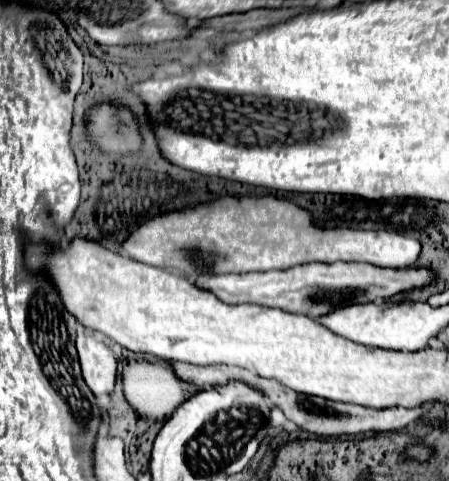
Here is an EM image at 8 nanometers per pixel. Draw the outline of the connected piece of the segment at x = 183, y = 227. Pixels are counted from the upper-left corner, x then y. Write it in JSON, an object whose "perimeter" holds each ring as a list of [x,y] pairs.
{"perimeter":[[[223,197],[217,199],[215,203],[201,205],[195,209],[185,209],[185,211],[173,211],[167,215],[157,215],[151,221],[143,223],[137,231],[129,235],[129,239],[123,243],[125,253],[141,263],[155,265],[155,267],[175,267],[185,273],[195,271],[197,263],[185,259],[181,255],[181,249],[193,247],[193,249],[203,249],[211,251],[215,255],[215,273],[249,273],[249,271],[271,271],[271,269],[289,269],[293,265],[301,263],[335,263],[335,261],[359,261],[359,263],[371,263],[377,267],[409,267],[417,261],[421,245],[417,239],[393,233],[393,231],[355,231],[355,229],[317,229],[311,225],[311,217],[305,209],[297,207],[291,201],[275,199],[275,197],[245,197],[245,199],[235,199],[235,197]]]}

